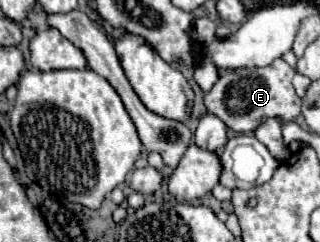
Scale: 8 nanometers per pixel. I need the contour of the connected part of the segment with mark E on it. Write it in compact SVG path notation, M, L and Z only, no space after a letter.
M277 58L265 68L227 70L205 94L205 106L217 118L225 120L225 126L237 134L255 132L257 126L267 118L291 122L301 114L301 98L295 94L295 88L291 84L293 76L295 70L283 58Z

